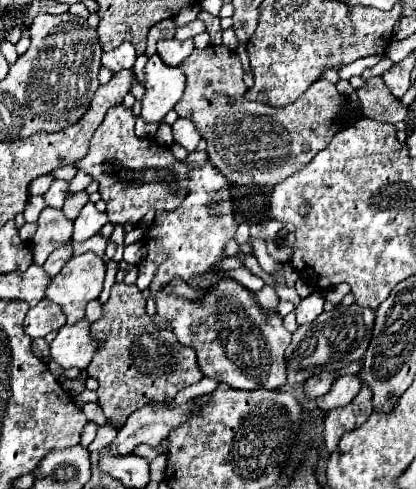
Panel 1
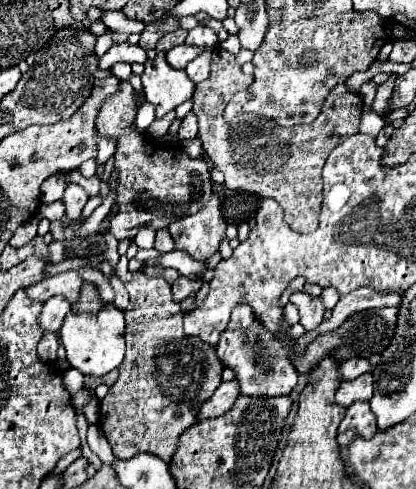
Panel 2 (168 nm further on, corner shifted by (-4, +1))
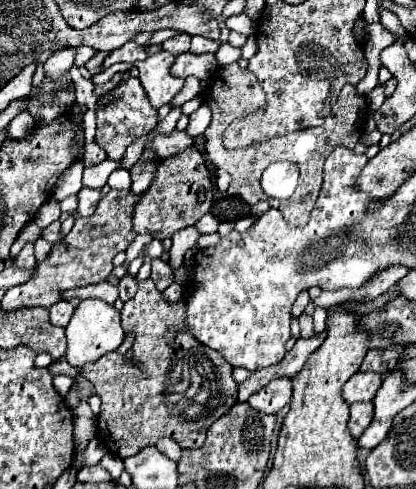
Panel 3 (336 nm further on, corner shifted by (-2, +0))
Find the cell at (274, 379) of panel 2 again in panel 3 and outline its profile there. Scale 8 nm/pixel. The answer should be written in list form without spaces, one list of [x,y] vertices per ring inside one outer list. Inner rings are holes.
[[[274,378],[268,386],[254,392],[254,396],[248,398],[248,404],[260,412],[276,414],[282,410],[292,396],[292,380],[290,378]]]

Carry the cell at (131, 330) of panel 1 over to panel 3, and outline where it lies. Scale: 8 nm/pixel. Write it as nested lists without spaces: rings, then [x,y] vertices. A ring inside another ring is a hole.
[[[150,278],[138,282],[136,296],[124,304],[120,314],[126,334],[134,334],[132,358],[112,352],[80,370],[102,398],[98,440],[122,460],[142,450],[142,446],[154,444],[160,436],[172,438],[182,448],[202,446],[210,422],[236,404],[238,384],[232,378],[232,366],[216,350],[202,346],[184,330],[186,304],[182,300],[164,300]],[[170,328],[176,334],[174,344],[166,342]]]

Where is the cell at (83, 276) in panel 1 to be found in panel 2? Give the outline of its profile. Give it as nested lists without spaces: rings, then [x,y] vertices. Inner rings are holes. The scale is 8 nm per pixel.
[[[86,283],[82,293],[80,293],[80,301],[72,305],[74,311],[88,311],[88,313],[94,313],[96,309],[102,309],[102,299],[100,299],[100,291],[96,285],[92,283]]]

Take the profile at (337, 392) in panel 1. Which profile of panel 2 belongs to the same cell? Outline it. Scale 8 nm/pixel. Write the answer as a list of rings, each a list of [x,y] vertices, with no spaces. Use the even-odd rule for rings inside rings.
[[[370,373],[360,375],[354,381],[342,381],[336,391],[336,403],[350,407],[354,401],[370,401],[374,389],[374,379]]]

